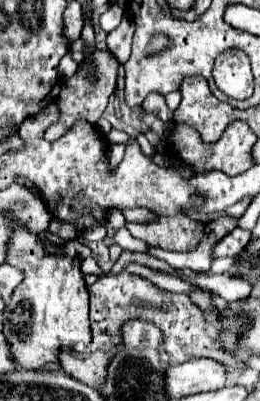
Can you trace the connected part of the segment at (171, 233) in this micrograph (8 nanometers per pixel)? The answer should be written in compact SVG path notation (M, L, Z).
M157 217L151 223L127 223L133 237L169 251L193 251L205 225L187 217Z

